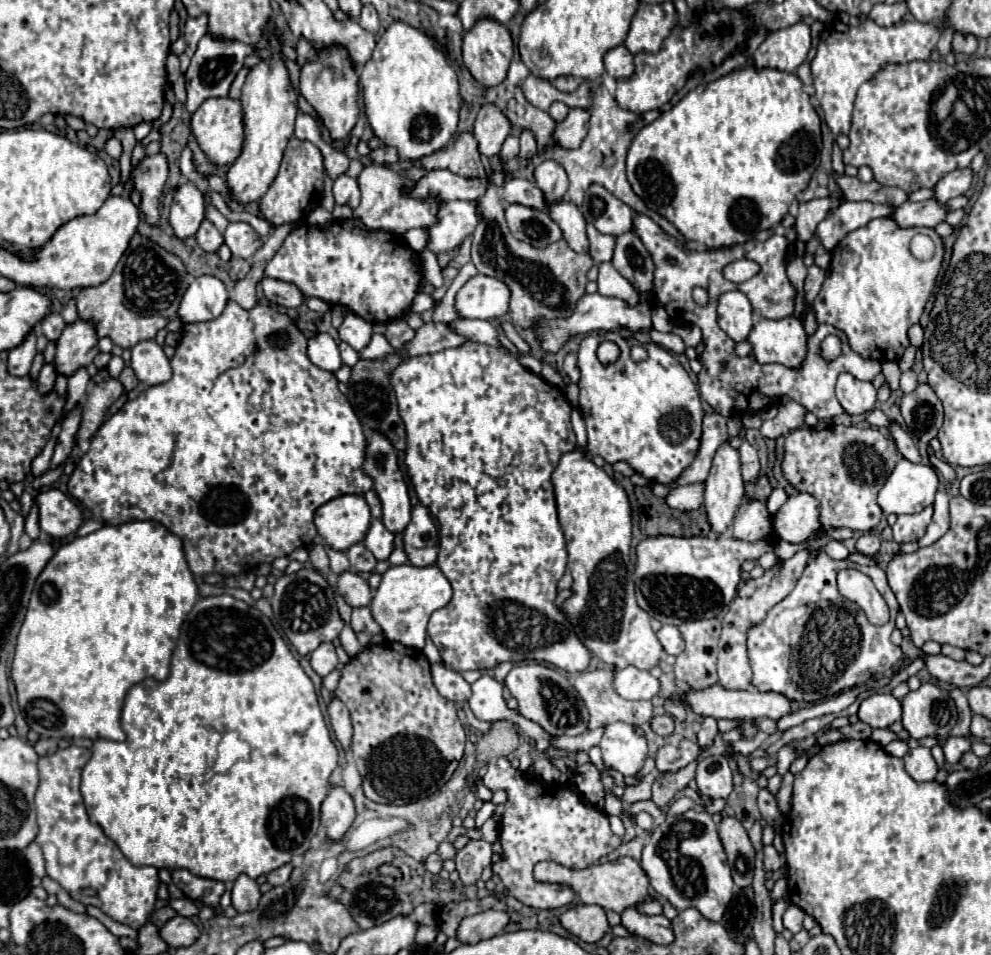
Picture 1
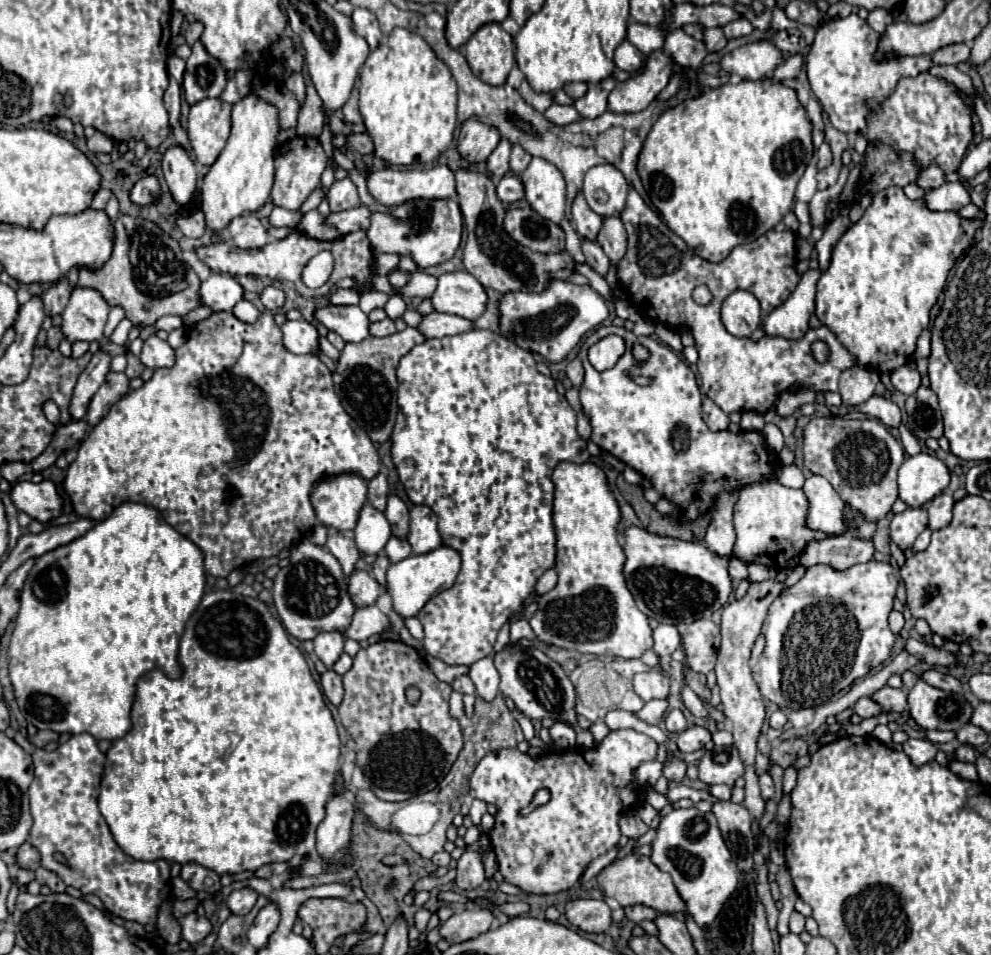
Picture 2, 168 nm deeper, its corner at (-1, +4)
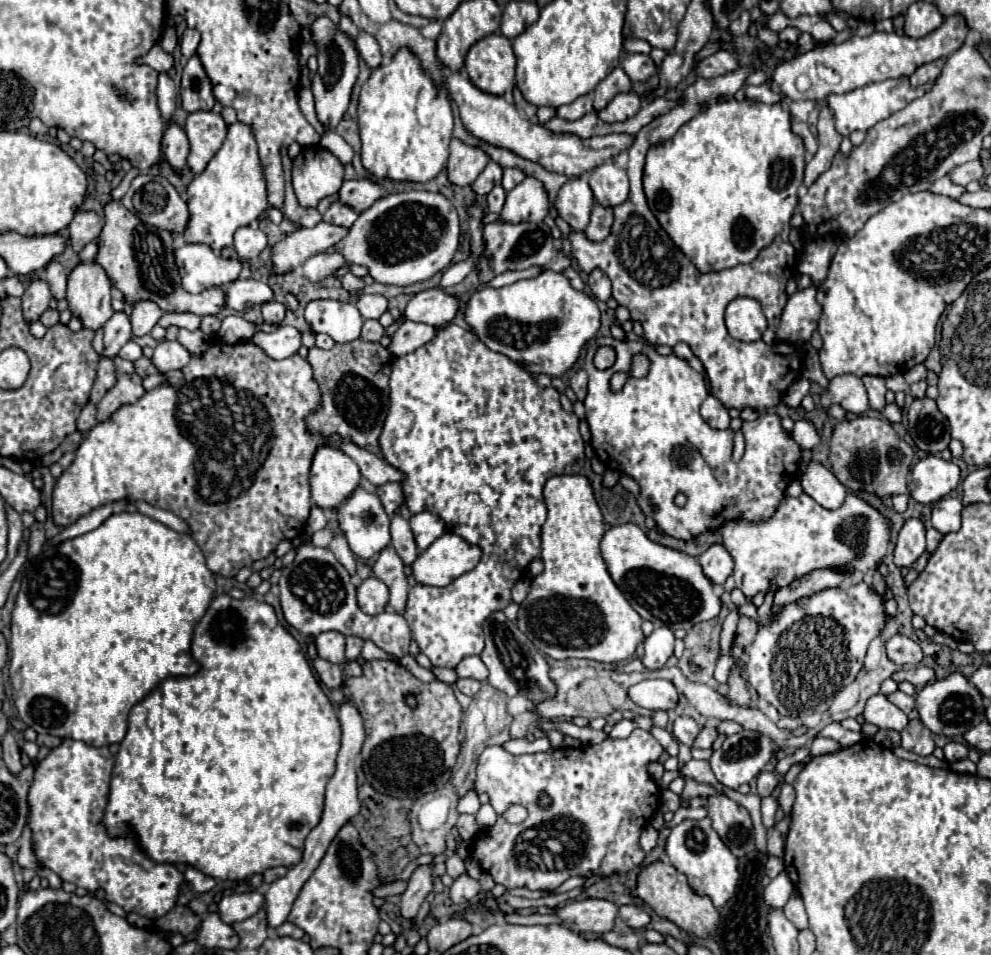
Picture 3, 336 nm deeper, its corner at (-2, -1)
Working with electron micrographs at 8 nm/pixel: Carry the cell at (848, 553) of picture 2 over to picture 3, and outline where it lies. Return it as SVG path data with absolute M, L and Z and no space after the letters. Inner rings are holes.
M821 569L821 571L811 571L803 579L795 581L787 589L779 589L773 597L773 607L771 607L771 619L779 613L779 607L785 607L787 603L795 603L795 599L815 595L819 591L837 587L845 577L849 577L851 571L837 571L837 569Z

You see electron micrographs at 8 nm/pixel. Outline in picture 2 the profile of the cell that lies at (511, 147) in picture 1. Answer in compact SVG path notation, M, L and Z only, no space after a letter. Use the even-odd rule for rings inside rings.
M506 138L500 140L500 144L496 146L496 150L488 156L486 164L488 164L488 172L496 178L502 178L504 174L510 172L510 142L506 142Z

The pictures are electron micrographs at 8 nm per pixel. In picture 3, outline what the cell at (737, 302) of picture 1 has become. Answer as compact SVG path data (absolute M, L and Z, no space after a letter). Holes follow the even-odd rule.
M737 297L727 305L725 311L727 331L737 341L757 341L767 329L767 319L761 305L749 297Z

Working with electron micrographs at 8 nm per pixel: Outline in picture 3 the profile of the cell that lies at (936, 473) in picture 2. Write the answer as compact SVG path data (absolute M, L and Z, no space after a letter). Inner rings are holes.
M927 455L921 459L909 477L911 497L919 503L935 503L949 495L961 481L961 469L953 461Z

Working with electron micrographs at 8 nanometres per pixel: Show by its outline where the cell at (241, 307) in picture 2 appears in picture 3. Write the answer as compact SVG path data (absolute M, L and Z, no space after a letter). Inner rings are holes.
M227 315L221 323L219 337L223 343L237 343L237 341L247 341L255 333L255 325L245 321L241 315Z

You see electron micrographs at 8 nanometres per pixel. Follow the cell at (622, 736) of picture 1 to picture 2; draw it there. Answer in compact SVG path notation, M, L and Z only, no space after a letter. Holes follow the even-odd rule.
M614 730L594 750L556 750L544 752L538 758L522 754L518 748L502 748L486 754L470 778L470 796L480 798L484 802L492 802L500 810L496 816L496 826L488 836L490 844L496 850L496 858L500 862L500 872L504 880L508 884L518 886L526 894L538 896L570 890L594 858L606 854L618 844L622 836L618 828L620 814L640 804L640 792L634 784L634 770L642 762L654 760L656 748L658 744L646 734L640 734L636 730ZM540 788L550 790L550 802L534 808L534 812L530 812L528 816L518 816L518 810L528 806L536 790Z

